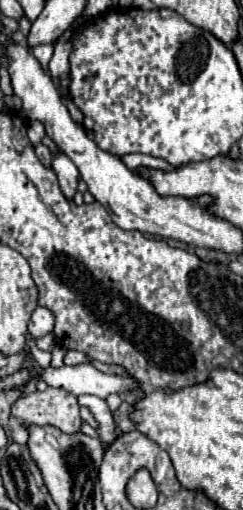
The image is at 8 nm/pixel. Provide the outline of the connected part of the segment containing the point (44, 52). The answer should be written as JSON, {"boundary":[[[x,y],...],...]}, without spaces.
{"boundary":[[[44,44],[44,46],[34,46],[32,54],[40,60],[40,64],[46,68],[50,58],[52,58],[52,50],[54,50],[54,44]]]}

